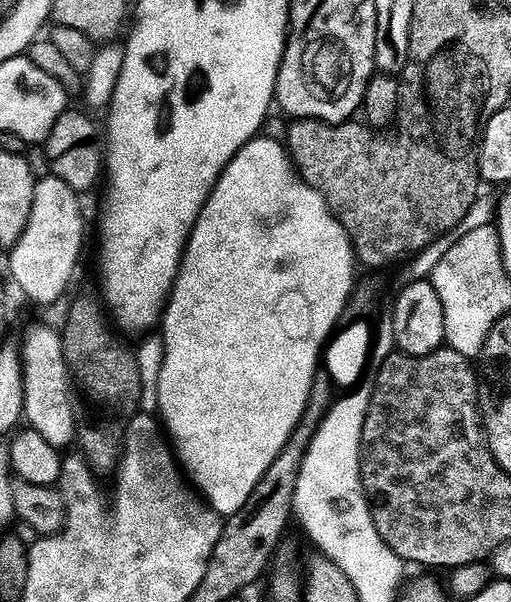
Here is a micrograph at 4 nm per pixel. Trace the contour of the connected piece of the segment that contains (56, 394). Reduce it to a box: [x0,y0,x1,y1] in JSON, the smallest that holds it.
[20,325,75,450]

